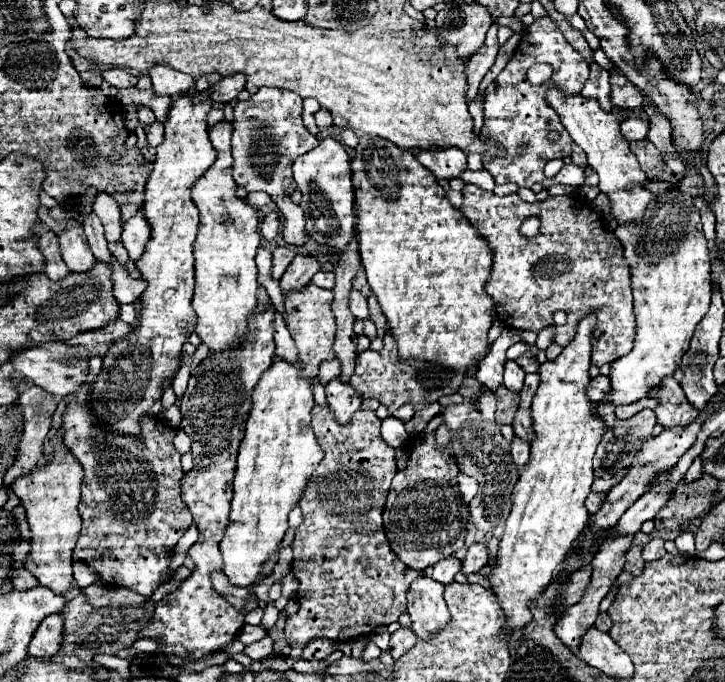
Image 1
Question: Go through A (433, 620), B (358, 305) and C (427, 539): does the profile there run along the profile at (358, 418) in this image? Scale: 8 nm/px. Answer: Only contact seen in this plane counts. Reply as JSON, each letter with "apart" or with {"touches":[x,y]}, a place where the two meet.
{"A":{"touches":[407,590]},"B":"apart","C":{"touches":[385,533]}}

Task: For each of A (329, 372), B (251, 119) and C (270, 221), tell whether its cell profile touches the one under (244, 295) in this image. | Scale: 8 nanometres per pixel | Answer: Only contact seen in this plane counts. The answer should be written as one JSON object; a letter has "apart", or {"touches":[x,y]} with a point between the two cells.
{"A":"apart","B":{"touches":[231,155]},"C":{"touches":[259,231]}}

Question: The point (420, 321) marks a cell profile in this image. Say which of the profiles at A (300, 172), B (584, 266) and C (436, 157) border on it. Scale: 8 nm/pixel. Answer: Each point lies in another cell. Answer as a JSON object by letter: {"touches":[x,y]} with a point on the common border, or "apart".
{"A":{"touches":[354,196]},"B":{"touches":[491,254]},"C":{"touches":[423,165]}}

